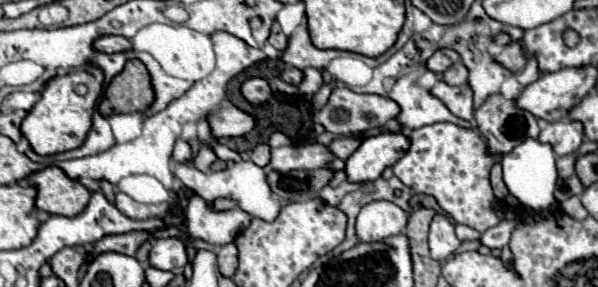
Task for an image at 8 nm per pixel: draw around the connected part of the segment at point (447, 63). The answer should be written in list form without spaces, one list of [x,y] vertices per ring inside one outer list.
[[[439,49],[429,57],[427,69],[433,73],[443,73],[445,69],[449,69],[457,61],[459,61],[459,53],[455,53],[453,49]]]

